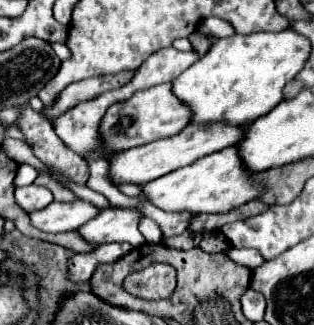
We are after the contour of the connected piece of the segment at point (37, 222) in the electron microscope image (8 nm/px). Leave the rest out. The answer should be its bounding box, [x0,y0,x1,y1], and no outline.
[31,200,99,232]

